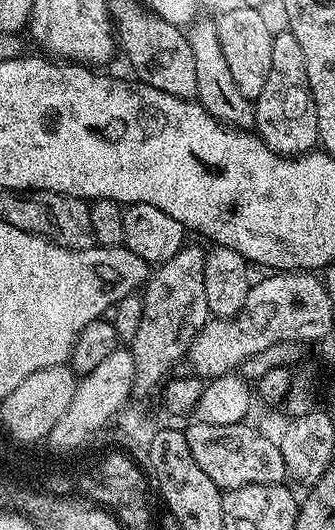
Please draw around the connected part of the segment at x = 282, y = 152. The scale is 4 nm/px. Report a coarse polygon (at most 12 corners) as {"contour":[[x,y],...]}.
{"contour":[[271,37],[265,90],[253,101],[260,140],[279,156],[319,144],[305,54]]}

